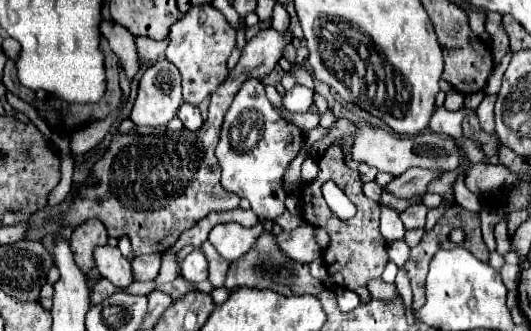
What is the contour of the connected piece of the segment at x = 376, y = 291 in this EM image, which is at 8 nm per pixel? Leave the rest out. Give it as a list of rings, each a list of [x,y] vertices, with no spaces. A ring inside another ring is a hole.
[[[380,278],[370,280],[370,282],[368,282],[368,290],[370,290],[372,298],[376,298],[376,300],[392,300],[392,298],[398,294],[394,284],[386,284],[386,282],[380,280]]]

